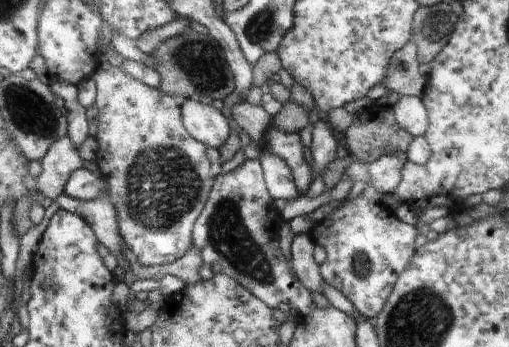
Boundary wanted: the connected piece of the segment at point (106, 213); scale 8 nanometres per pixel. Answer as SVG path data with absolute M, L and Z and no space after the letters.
M64 194L57 199L57 204L62 210L83 217L93 227L100 243L111 253L122 253L123 239L118 231L117 213L110 198L101 197L86 201Z

